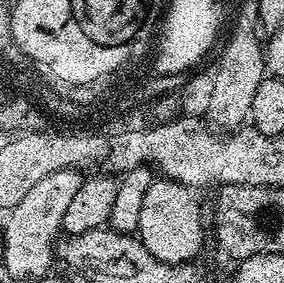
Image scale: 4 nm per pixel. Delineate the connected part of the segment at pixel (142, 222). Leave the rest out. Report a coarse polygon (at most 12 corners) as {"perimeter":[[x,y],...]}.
{"perimeter":[[161,176],[147,188],[141,243],[172,266],[205,242],[192,189]]}

